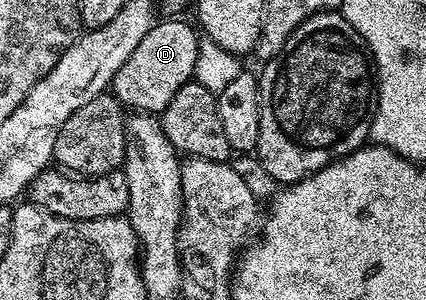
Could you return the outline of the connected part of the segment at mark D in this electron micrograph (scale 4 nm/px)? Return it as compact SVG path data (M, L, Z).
M185 20L154 21L147 36L139 40L139 48L135 48L131 56L127 56L127 64L123 64L119 72L115 72L111 93L122 107L133 112L160 115L167 104L171 104L171 96L175 96L175 92L179 92L183 84L194 81L202 41L192 25L189 27L181 21Z

